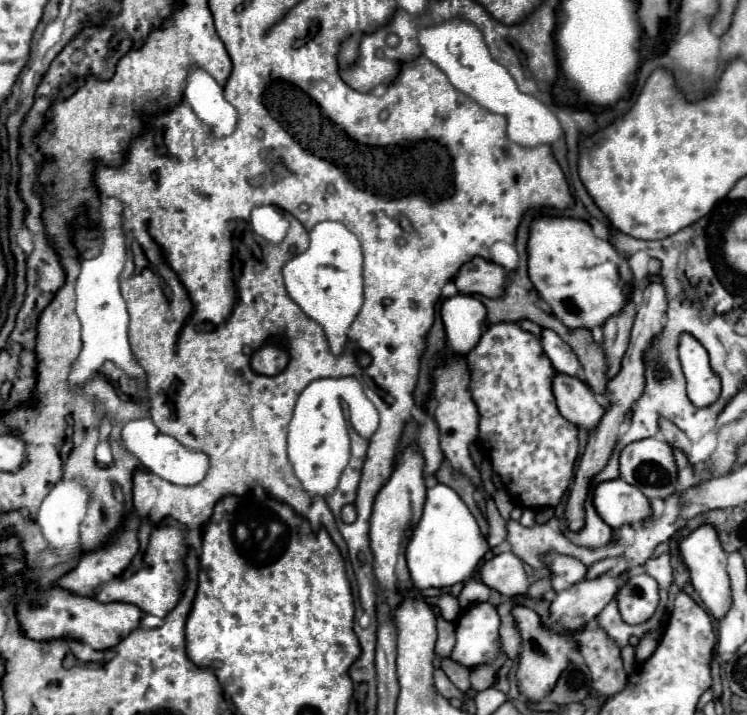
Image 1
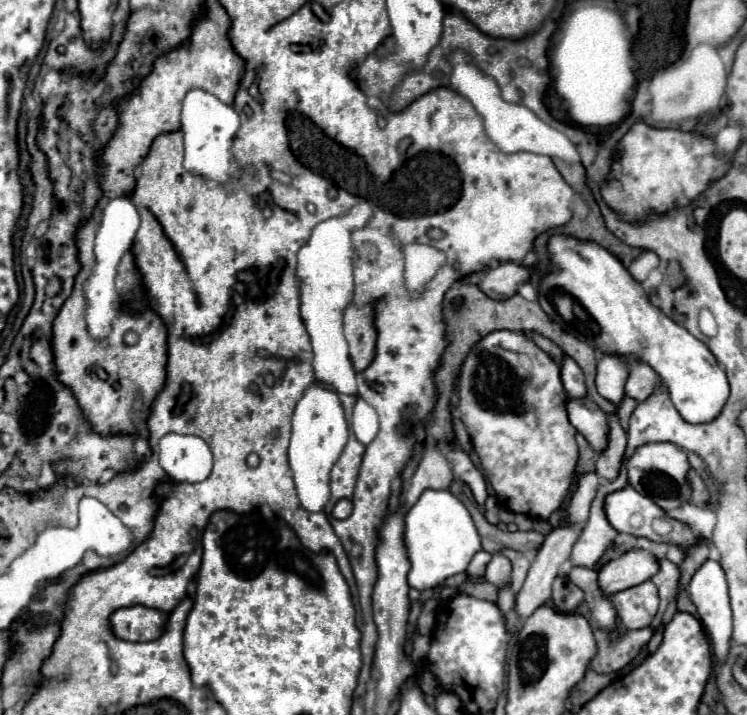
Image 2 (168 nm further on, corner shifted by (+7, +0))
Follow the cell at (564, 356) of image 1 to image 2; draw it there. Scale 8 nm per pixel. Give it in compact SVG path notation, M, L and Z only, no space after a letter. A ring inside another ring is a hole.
M564 356L564 362L562 362L562 382L564 382L564 388L570 398L586 396L584 374L582 374L580 366L576 366L576 362L572 362L572 358L568 358L568 356Z

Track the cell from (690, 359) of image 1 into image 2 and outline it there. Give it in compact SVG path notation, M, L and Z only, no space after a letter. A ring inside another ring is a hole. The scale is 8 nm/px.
M552 236L548 250L554 272L542 280L538 300L550 316L558 316L554 298L570 296L574 300L574 318L564 322L568 334L600 348L604 354L648 364L660 378L660 384L668 388L674 408L688 424L712 422L722 412L730 396L730 384L714 354L704 342L654 306L640 282L630 276L618 258L612 258L608 250L594 242L580 242L572 236Z

